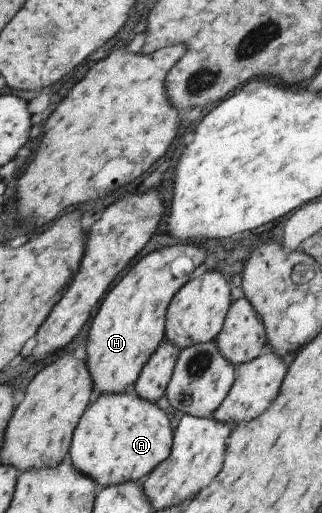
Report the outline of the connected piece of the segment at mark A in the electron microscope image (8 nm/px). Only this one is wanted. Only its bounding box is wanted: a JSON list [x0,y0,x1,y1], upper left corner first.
[68,392,172,489]

